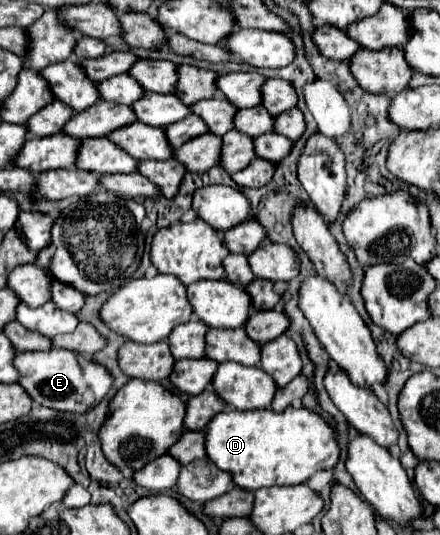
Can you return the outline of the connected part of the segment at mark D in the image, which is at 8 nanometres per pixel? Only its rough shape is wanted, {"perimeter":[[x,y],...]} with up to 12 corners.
{"perimeter":[[228,408],[208,458],[246,490],[294,486],[340,458],[314,410]]}

